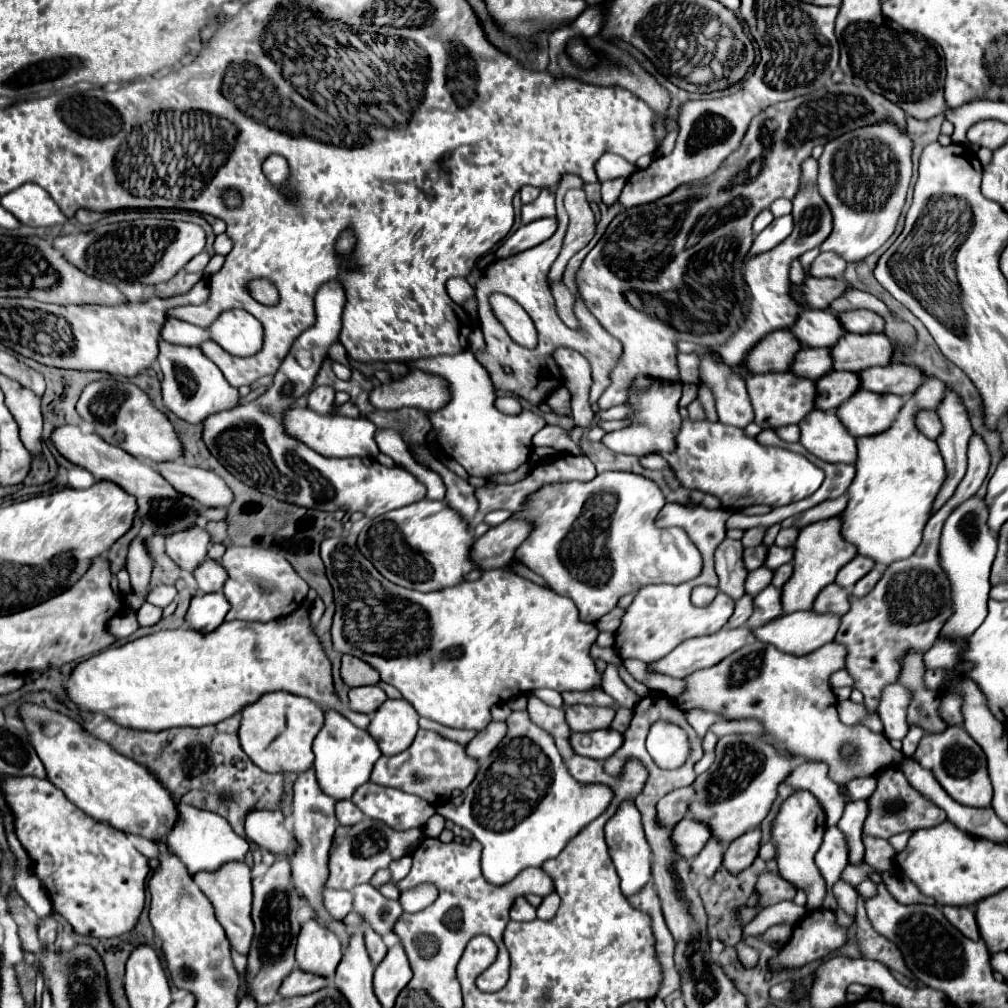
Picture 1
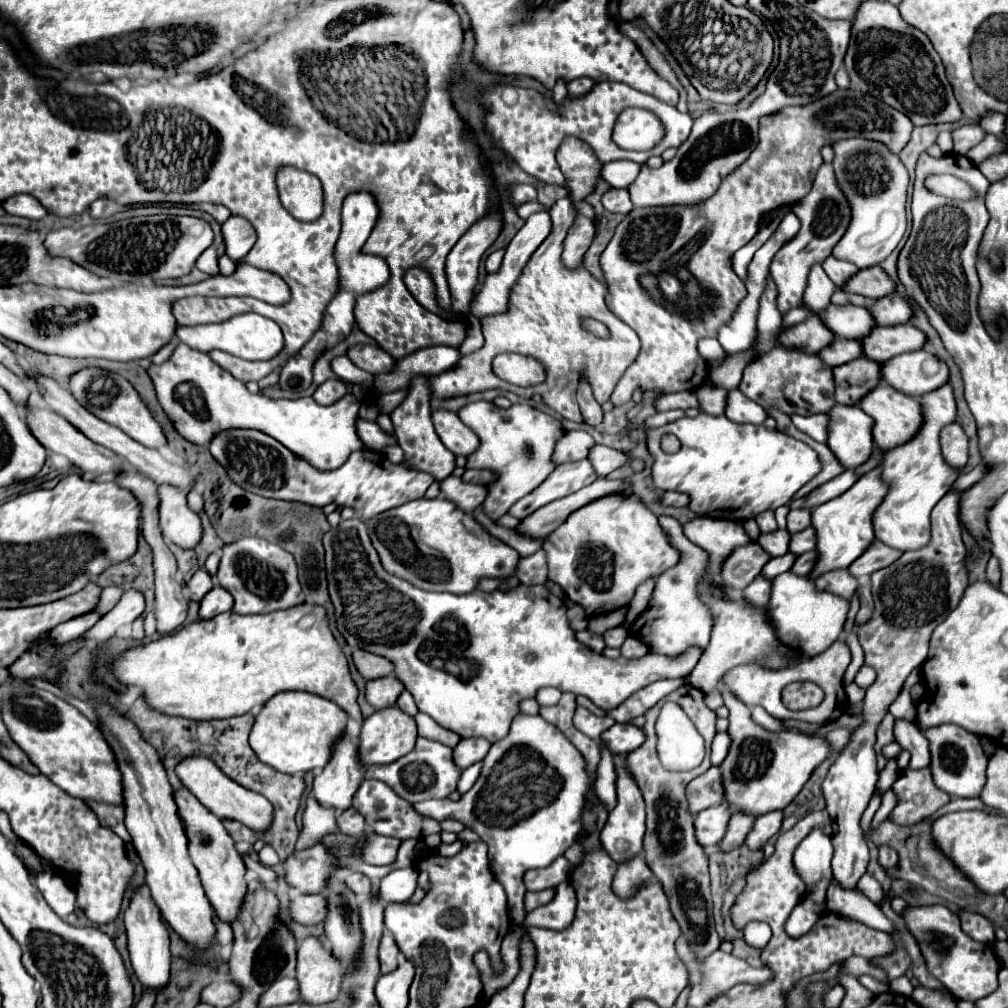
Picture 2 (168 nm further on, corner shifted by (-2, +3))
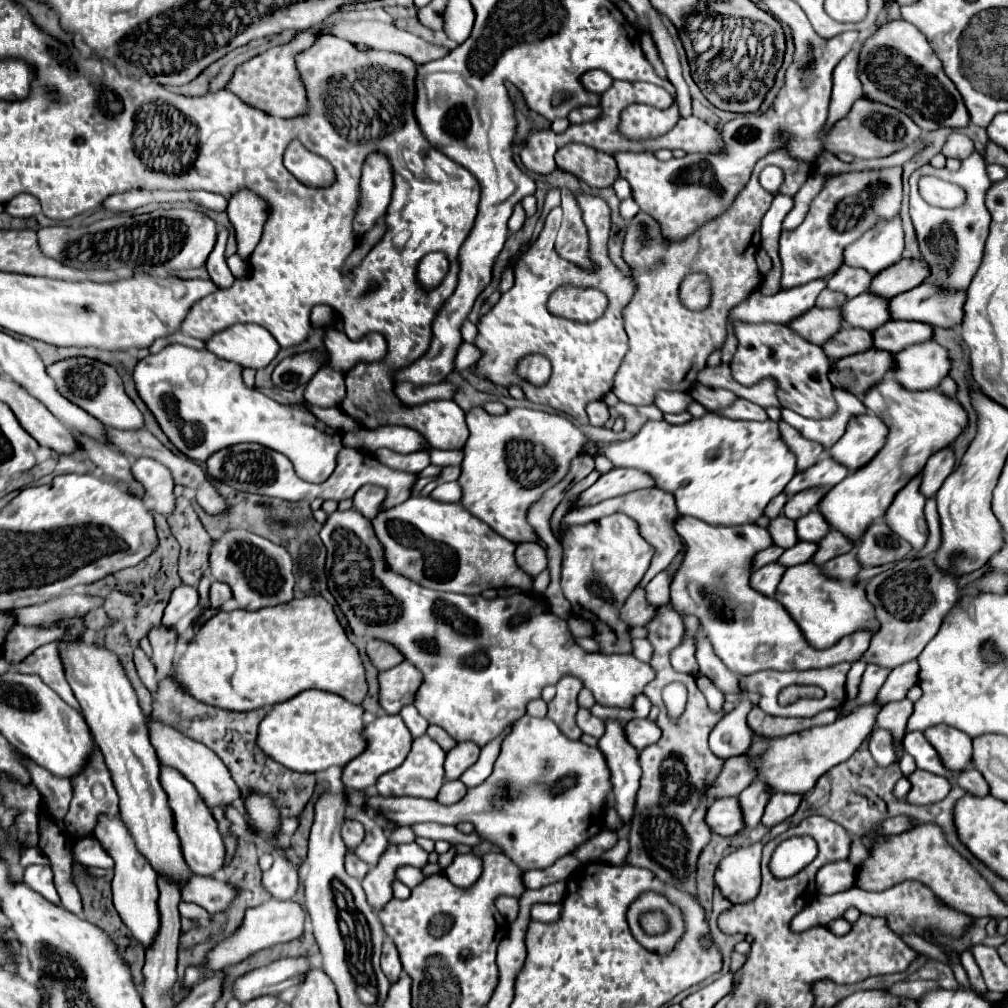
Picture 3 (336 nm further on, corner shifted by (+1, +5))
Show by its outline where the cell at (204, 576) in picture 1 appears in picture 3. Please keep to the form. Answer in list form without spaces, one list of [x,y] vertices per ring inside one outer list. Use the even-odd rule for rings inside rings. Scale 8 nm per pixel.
[[[178,586],[174,592],[172,592],[172,598],[164,610],[164,618],[162,618],[162,626],[166,630],[172,630],[178,626],[178,622],[188,616],[194,608],[198,606],[198,592],[196,588],[192,586]]]

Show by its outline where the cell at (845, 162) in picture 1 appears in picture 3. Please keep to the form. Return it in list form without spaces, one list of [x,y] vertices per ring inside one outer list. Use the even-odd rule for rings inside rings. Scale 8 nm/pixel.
[[[900,218],[890,222],[878,222],[870,232],[860,240],[850,244],[844,250],[844,260],[848,266],[864,268],[870,276],[880,274],[890,268],[894,262],[902,260],[904,250],[904,232]]]

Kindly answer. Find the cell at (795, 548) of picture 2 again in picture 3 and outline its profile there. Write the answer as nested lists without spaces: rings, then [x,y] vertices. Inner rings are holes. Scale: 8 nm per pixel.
[[[812,510],[810,514],[798,518],[796,526],[798,526],[798,538],[806,542],[820,542],[822,536],[830,532],[830,524],[820,514],[820,510]]]

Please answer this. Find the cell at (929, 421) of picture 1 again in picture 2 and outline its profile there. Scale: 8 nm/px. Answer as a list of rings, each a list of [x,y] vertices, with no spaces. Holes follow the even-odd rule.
[[[947,424],[945,428],[941,428],[939,432],[941,438],[941,450],[945,460],[953,466],[953,468],[963,468],[967,464],[967,436],[963,432],[963,428],[959,428],[959,424]]]

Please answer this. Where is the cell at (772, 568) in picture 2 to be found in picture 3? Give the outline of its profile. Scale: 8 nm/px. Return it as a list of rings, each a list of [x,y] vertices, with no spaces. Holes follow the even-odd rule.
[[[800,540],[796,546],[784,550],[784,554],[780,556],[778,562],[782,566],[786,566],[786,568],[796,566],[796,564],[804,564],[804,562],[808,562],[816,554],[816,550],[818,550],[818,544],[816,542],[802,542]]]

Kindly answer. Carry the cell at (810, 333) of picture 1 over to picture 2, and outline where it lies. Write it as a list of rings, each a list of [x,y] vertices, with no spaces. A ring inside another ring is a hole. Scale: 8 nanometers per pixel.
[[[829,304],[825,308],[825,312],[821,312],[819,316],[825,322],[825,326],[835,336],[839,336],[839,338],[861,340],[875,326],[869,310],[867,308],[861,308],[861,306],[853,306],[853,304],[845,304],[845,306]]]

